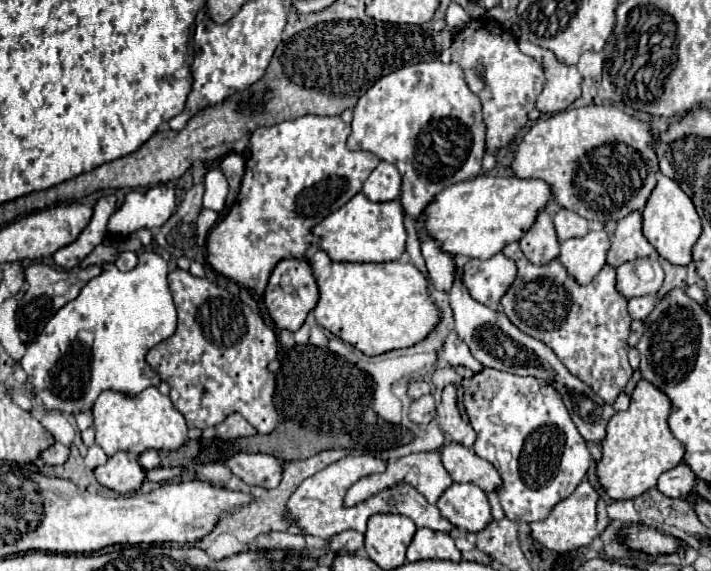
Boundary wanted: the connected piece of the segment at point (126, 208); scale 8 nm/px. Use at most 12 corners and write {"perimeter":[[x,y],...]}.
{"perimeter":[[171,185],[129,191],[107,231],[127,237],[173,215]]}

